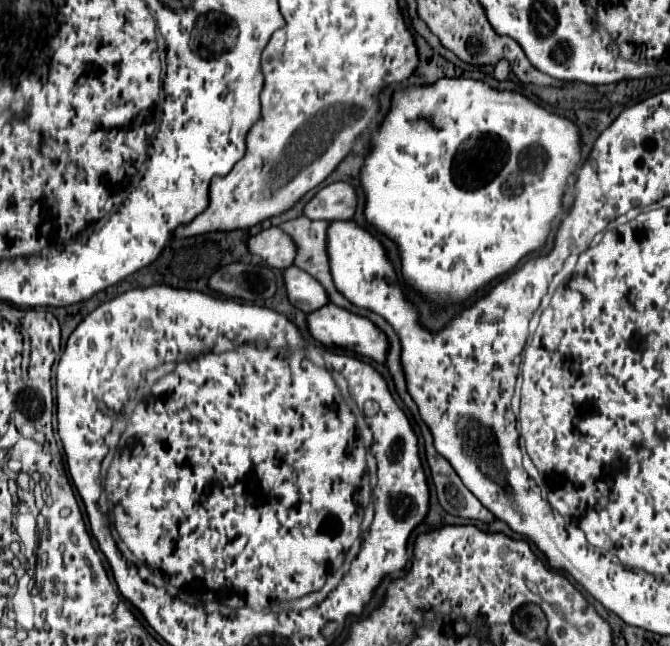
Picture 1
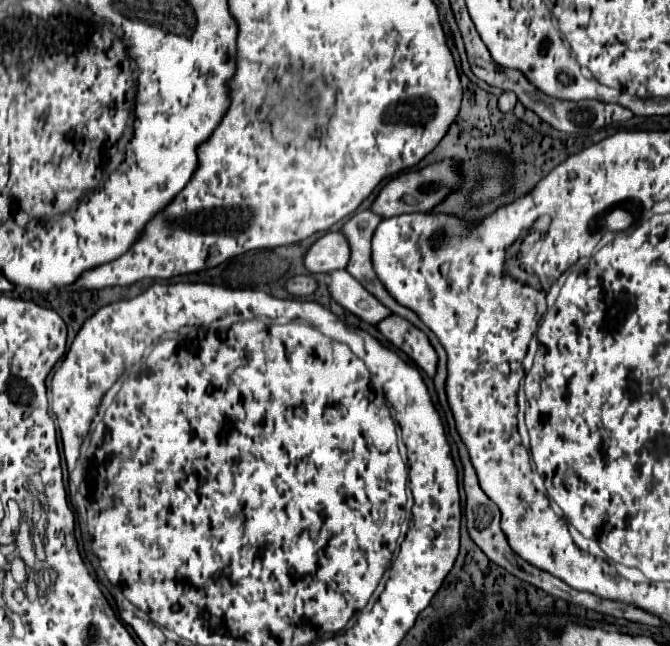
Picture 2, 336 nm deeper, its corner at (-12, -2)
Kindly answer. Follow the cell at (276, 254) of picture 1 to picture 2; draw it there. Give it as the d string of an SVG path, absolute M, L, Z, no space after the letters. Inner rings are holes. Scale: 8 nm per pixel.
M338 230L326 232L322 238L318 238L306 252L304 264L312 274L316 274L342 270L348 266L348 260L350 260L350 244L346 236Z

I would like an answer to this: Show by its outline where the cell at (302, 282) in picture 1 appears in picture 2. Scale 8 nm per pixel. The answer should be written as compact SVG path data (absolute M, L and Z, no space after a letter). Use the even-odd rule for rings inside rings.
M336 270L330 276L332 276L332 282L330 282L328 288L330 288L332 298L340 306L344 306L346 310L350 310L358 318L362 318L364 322L378 324L380 320L388 318L388 314L392 314L356 278L352 278L350 272Z

